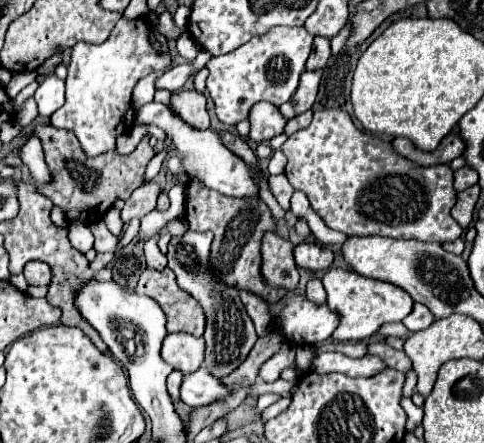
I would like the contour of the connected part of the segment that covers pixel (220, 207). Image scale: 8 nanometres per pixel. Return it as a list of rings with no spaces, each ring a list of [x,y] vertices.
[[[192,179],[186,187],[186,213],[184,219],[190,225],[192,231],[212,231],[214,243],[212,243],[212,259],[216,259],[216,271],[220,271],[220,277],[226,285],[246,289],[250,293],[260,295],[268,303],[278,303],[280,297],[284,297],[286,289],[274,289],[270,287],[262,277],[262,237],[266,231],[276,231],[276,219],[272,217],[268,205],[260,197],[250,199],[234,199],[226,197],[222,193],[210,191],[208,187],[202,187],[198,179]]]

